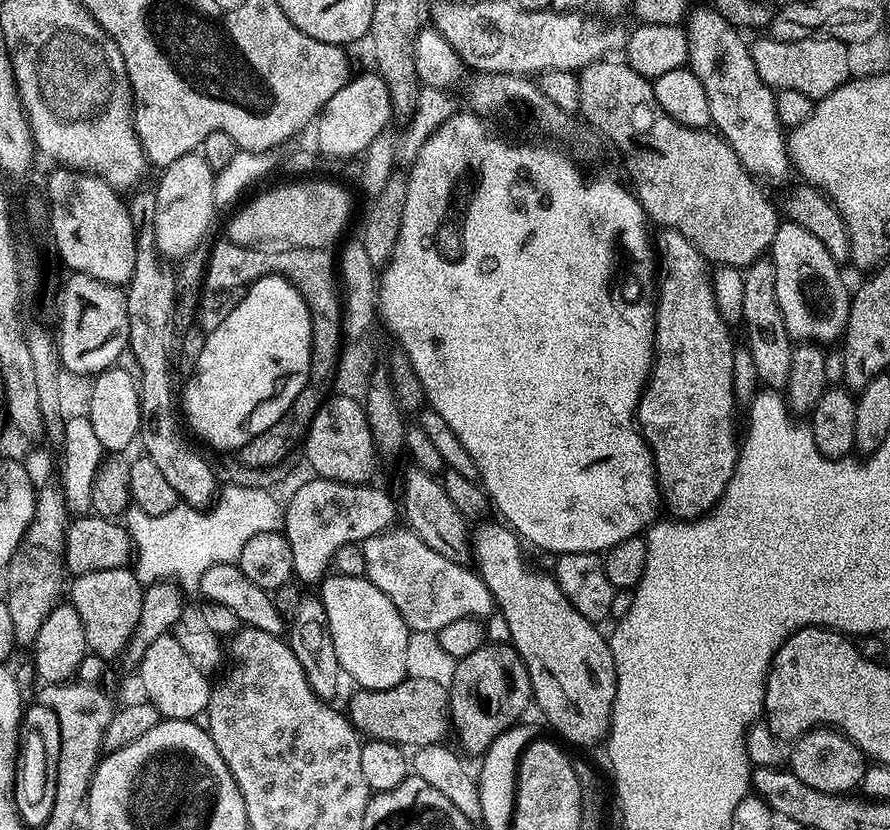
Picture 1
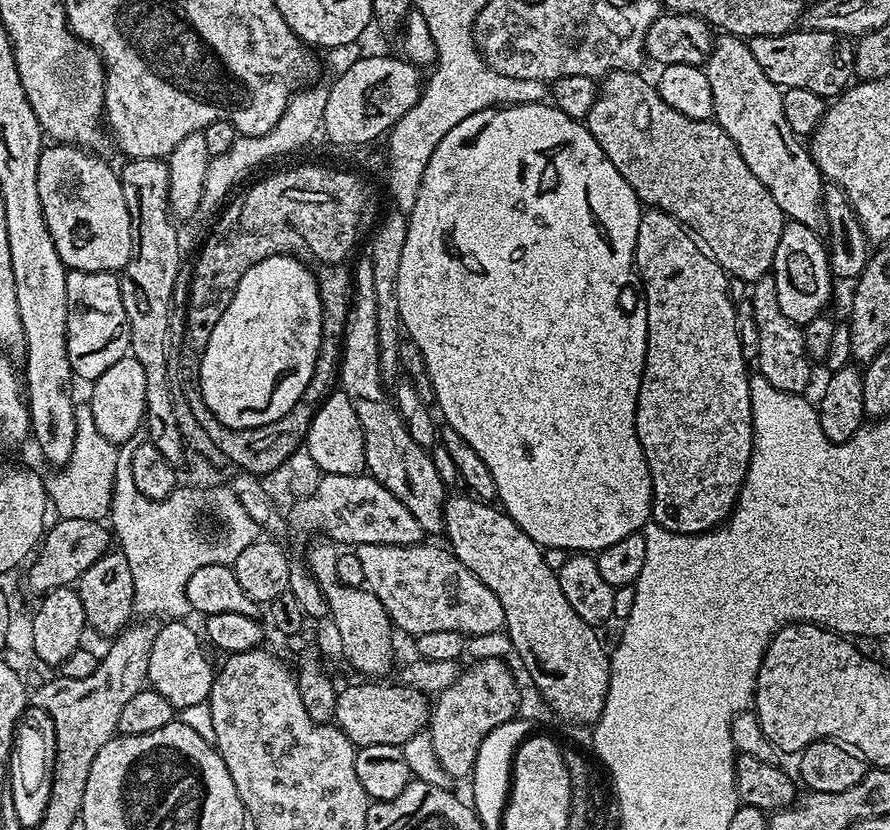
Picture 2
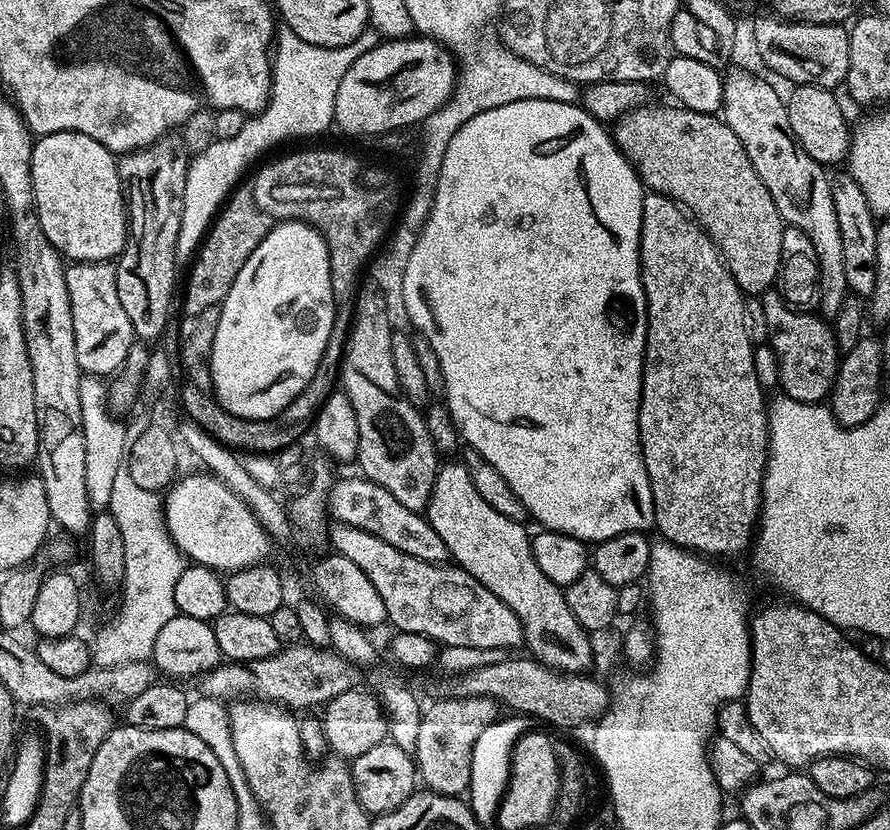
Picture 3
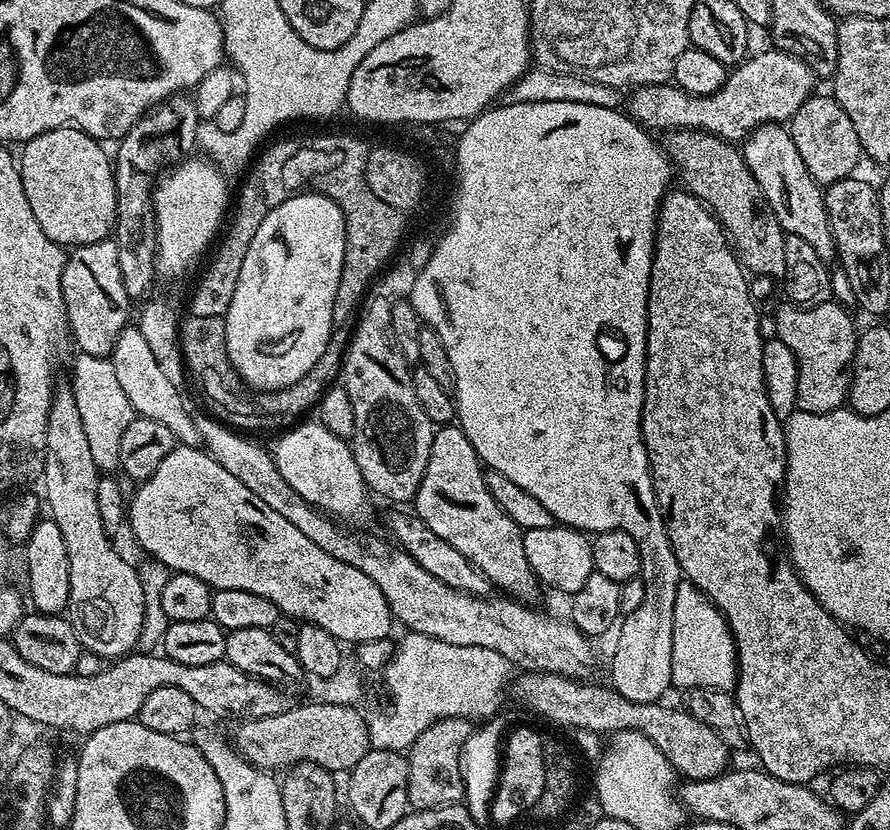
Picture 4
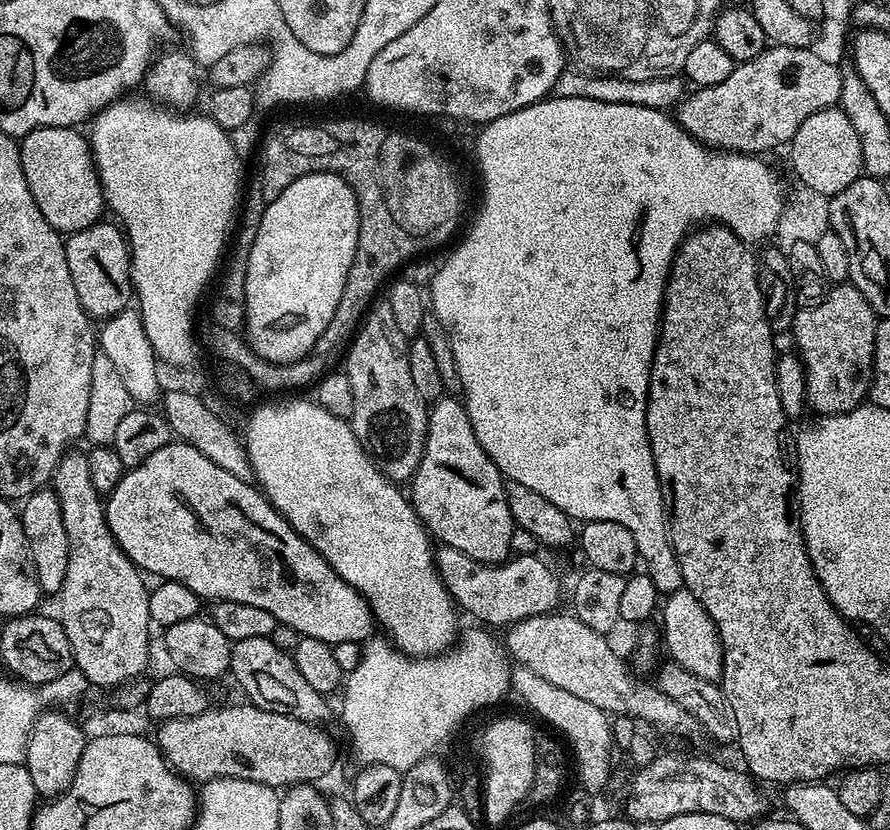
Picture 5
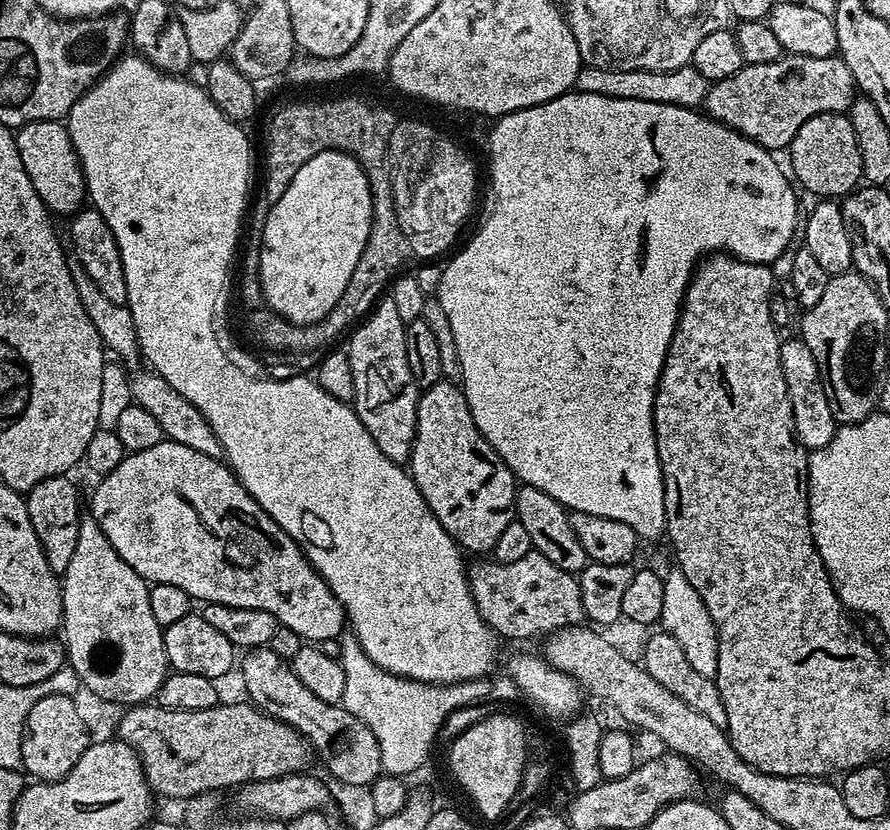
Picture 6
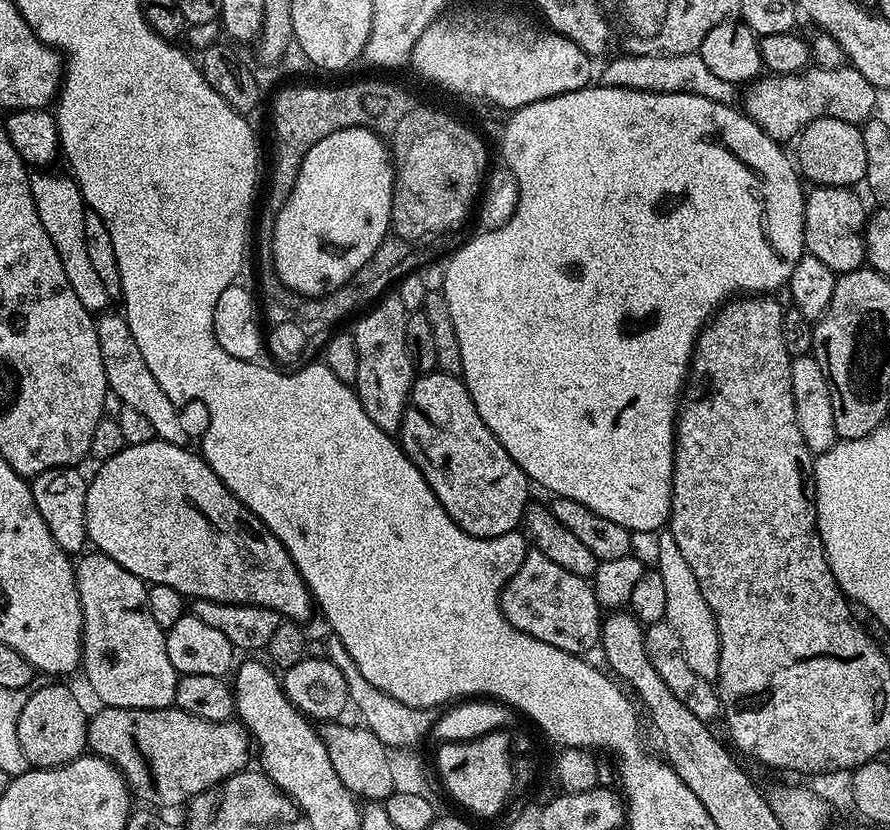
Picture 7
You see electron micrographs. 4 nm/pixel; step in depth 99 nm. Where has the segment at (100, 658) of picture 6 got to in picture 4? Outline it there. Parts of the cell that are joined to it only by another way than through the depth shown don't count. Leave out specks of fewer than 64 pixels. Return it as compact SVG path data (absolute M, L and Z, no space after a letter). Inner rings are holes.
M57 387L52 394L52 405L46 424L46 462L44 463L44 496L46 512L66 541L66 558L70 562L70 598L66 609L67 619L71 620L80 639L81 649L92 652L101 658L119 658L127 656L140 644L140 631L143 628L144 598L143 582L137 565L127 564L120 557L113 541L102 526L102 514L98 514L98 482L100 476L90 454L83 429L81 415L75 404L75 394L71 387Z

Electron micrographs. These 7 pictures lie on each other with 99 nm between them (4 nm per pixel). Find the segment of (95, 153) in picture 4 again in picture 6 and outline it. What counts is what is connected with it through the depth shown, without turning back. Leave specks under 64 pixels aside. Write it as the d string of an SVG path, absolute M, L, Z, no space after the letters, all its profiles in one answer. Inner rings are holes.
M39 120L22 125L15 133L15 137L18 154L22 158L22 166L26 166L26 174L30 174L30 182L34 182L34 190L38 190L38 198L42 198L49 213L75 214L79 212L86 200L84 167L80 165L80 159L74 150L74 142L70 138L67 127L59 120Z

